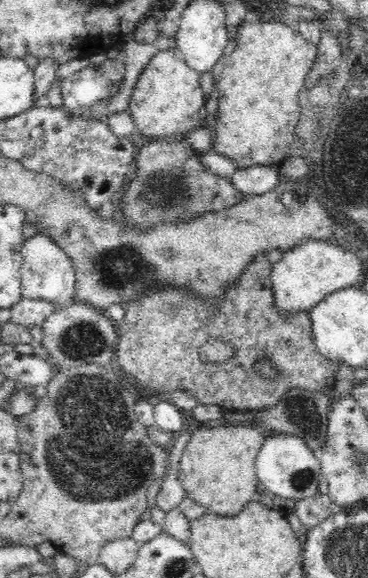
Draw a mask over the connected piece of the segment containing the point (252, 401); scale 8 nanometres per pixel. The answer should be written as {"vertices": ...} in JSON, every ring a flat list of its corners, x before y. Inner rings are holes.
{"vertices":[[258,254,248,264,246,270,238,276,238,282,232,288,226,288,226,298,216,302,210,310,210,304,202,302,196,296,190,296,180,288,164,288,160,296,146,296,144,300,124,304,124,320,116,324,119,340,115,354,114,368,136,382,154,388,160,393,172,395,176,390,185,389,194,393,200,404,216,404,224,412,244,412,268,409,280,403,285,393,293,389,329,393,335,384,335,375,341,365,320,355,313,340,312,320,307,312,294,312,284,316,276,308,274,291,271,283,273,264,266,255],[208,340,221,340,235,348,235,356,226,363,211,364,201,360,200,348],[268,359,278,371,278,376,262,377,254,373,257,361]]}

